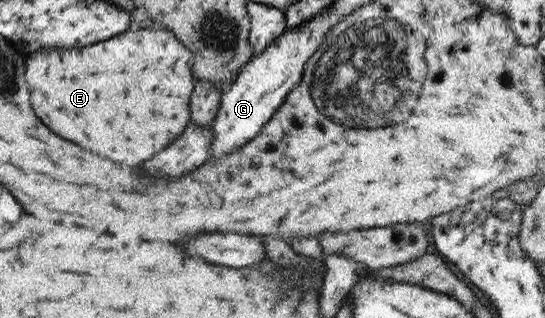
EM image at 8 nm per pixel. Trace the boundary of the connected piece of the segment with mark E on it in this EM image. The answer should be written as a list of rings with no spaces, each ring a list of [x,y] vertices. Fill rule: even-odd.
[[[154,29],[126,30],[80,50],[34,52],[34,56],[28,56],[26,60],[26,68],[34,74],[34,82],[26,82],[30,88],[30,104],[40,122],[56,136],[78,144],[84,150],[96,152],[96,156],[102,154],[102,158],[114,164],[130,168],[166,148],[186,128],[188,98],[192,92],[190,58],[192,54],[174,38],[172,32]],[[102,126],[146,126],[146,138],[142,138],[142,134],[122,134],[122,138],[106,136]]]

